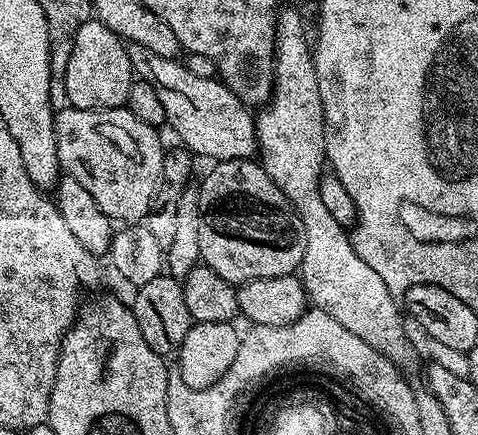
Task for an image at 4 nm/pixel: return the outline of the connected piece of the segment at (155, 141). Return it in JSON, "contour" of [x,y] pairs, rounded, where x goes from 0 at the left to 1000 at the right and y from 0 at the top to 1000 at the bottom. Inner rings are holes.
{"contour":[[[138,248],[117,255],[111,283],[115,285],[115,313],[119,315],[123,368],[130,384],[149,382],[149,377],[161,382],[165,377],[161,386],[169,391],[169,400],[178,391],[174,386],[178,372],[169,363],[161,363],[161,368],[153,363],[153,308],[169,308],[165,317],[169,322],[178,317],[178,331],[186,331],[182,340],[190,349],[195,349],[199,326],[207,326],[207,317],[211,317],[203,308],[224,308],[220,322],[241,322],[232,331],[253,326],[253,331],[245,331],[249,354],[245,349],[236,354],[241,363],[253,363],[253,372],[236,368],[241,372],[241,386],[232,386],[232,391],[249,395],[249,405],[241,405],[241,409],[245,414],[249,409],[270,409],[270,414],[291,418],[291,423],[312,423],[316,432],[224,432],[224,409],[211,409],[211,391],[203,391],[203,377],[199,377],[199,386],[178,391],[178,400],[186,400],[186,414],[182,418],[190,423],[190,432],[195,432],[192,441],[199,441],[197,455],[207,455],[207,471],[203,476],[226,501],[243,506],[253,515],[285,513],[314,490],[324,457],[331,453],[333,430],[339,425],[337,389],[341,386],[341,368],[347,359],[347,347],[343,343],[337,345],[337,317],[328,310],[335,306],[322,292],[299,285],[299,276],[291,276],[291,267],[282,267],[268,248],[247,248],[241,253],[157,253]],[[203,285],[228,285],[228,299],[224,294],[220,299],[207,299]]]}

